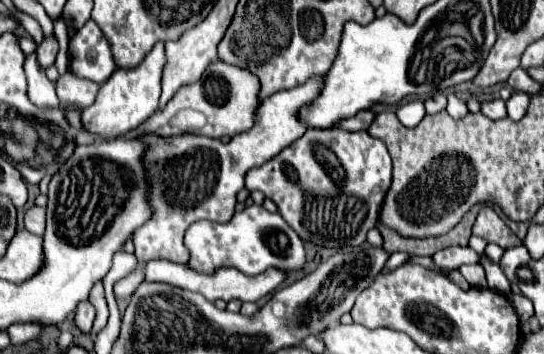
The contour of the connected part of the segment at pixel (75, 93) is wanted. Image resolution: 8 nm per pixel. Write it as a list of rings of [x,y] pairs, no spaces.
[[[68,56],[68,68],[66,74],[58,78],[56,82],[56,94],[62,104],[80,104],[82,108],[90,106],[100,90],[100,84],[88,82],[86,78],[76,78],[70,70],[70,56]]]

